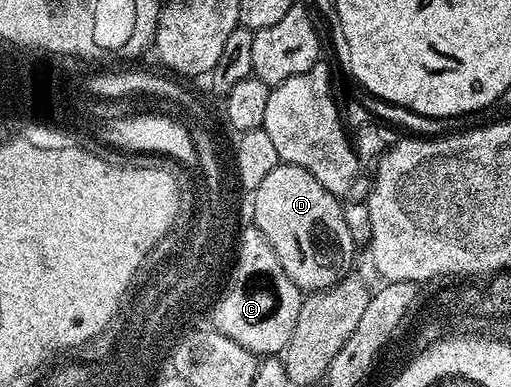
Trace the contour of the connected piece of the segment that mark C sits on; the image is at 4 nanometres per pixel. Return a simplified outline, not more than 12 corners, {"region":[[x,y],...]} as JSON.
{"region":[[255,227],[220,333],[277,355],[295,331],[302,290]]}

